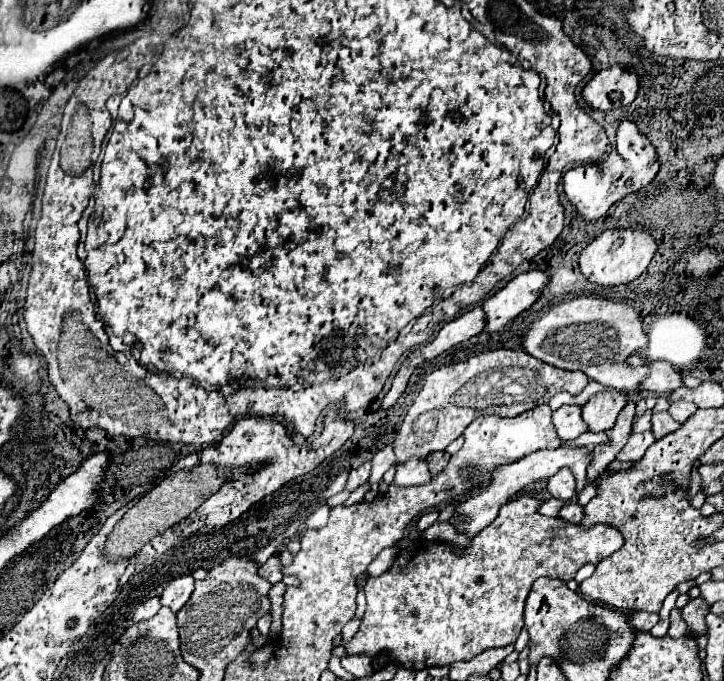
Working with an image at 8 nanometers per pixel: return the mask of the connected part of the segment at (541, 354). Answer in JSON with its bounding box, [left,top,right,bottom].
[522,296,648,391]

